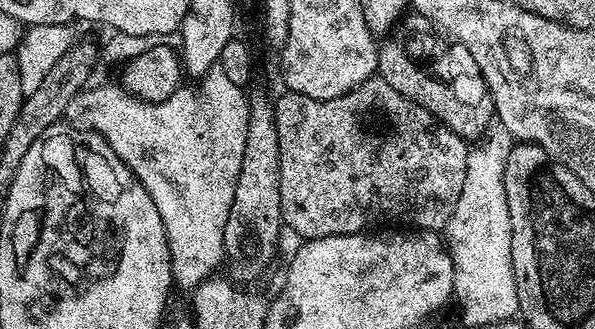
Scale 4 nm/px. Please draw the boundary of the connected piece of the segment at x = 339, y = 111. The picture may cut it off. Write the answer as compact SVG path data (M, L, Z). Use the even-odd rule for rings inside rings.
M373 77L373 78L370 78L370 79L368 79L368 80L366 80L366 81L365 81L365 83L363 83L363 84L362 84L362 85L358 85L358 86L357 86L357 87L355 87L355 88L354 88L354 89L350 89L350 90L349 90L349 91L347 91L347 92L346 92L346 93L345 93L345 95L343 95L343 96L342 96L342 97L334 97L334 98L333 98L333 99L315 99L315 98L314 98L314 97L306 97L306 96L305 96L305 95L303 95L303 94L302 94L302 93L298 93L298 92L297 92L297 91L289 91L289 90L285 90L285 91L284 91L284 92L283 92L283 94L284 94L284 96L282 96L282 97L281 97L281 99L279 99L279 98L277 98L277 99L276 99L276 100L275 100L275 103L274 103L274 106L275 106L275 108L276 108L276 128L277 128L277 129L278 129L278 149L279 149L279 150L280 150L280 204L281 204L281 205L282 205L282 223L283 223L283 226L284 226L284 227L285 227L285 228L287 228L287 230L288 230L288 227L289 227L289 229L290 229L290 230L292 230L292 231L293 231L293 233L294 233L294 234L296 234L296 235L301 235L301 236L300 236L300 237L299 237L299 238L300 238L300 239L301 239L301 240L304 240L304 241L307 241L307 240L310 240L310 239L321 239L321 238L322 238L322 237L334 237L334 236L335 236L335 235L359 235L359 234L361 234L361 233L364 233L364 232L367 232L367 231L368 231L368 230L369 230L369 229L376 229L376 228L379 228L379 227L376 227L376 226L378 226L378 225L379 225L379 223L404 223L404 224L400 224L400 225L407 225L407 226L408 226L408 227L409 227L409 228L412 228L412 229L419 229L419 230L421 230L421 231L434 231L434 232L437 232L437 233L440 233L440 232L443 232L443 231L444 231L444 230L445 230L445 228L447 228L447 225L448 225L448 222L449 222L449 221L450 221L450 217L454 217L454 209L455 209L455 208L456 208L456 206L457 206L457 205L458 205L458 197L462 197L462 181L466 181L466 165L467 165L467 164L468 164L468 153L469 153L469 150L470 150L470 147L469 147L469 144L468 144L468 143L467 143L467 142L466 142L466 141L465 141L465 140L464 140L464 139L463 139L463 138L462 138L462 137L461 137L461 136L460 136L460 135L456 135L456 134L455 134L455 133L454 133L454 132L453 132L453 131L451 131L451 130L450 130L450 129L449 129L449 128L448 128L448 127L446 127L446 126L444 126L444 124L443 124L443 123L441 123L441 122L439 122L439 121L437 121L437 120L435 120L435 119L433 119L433 117L432 117L432 114L431 114L431 113L429 113L429 111L427 111L427 109L426 109L426 108L425 108L425 107L423 107L423 106L422 106L422 105L418 105L418 104L417 104L417 103L416 103L416 102L414 102L414 100L413 100L413 99L407 99L407 98L406 98L406 97L402 97L402 93L398 93L398 89L394 89L394 85L390 85L390 84L389 84L389 83L387 83L387 81L385 81L385 79L382 79L382 78L379 78L379 77Z

